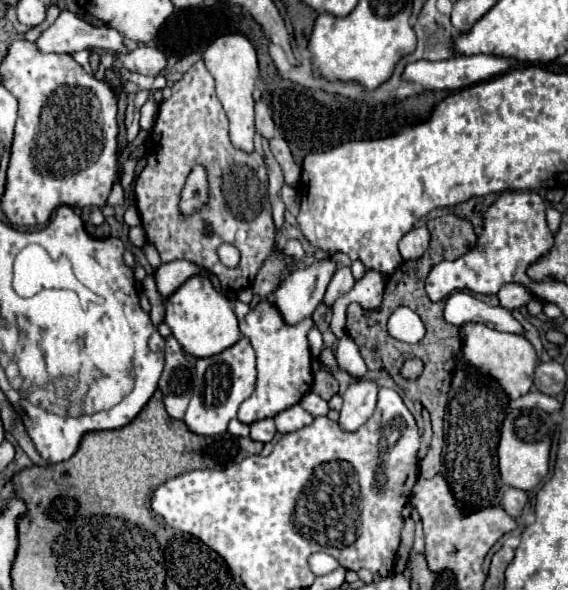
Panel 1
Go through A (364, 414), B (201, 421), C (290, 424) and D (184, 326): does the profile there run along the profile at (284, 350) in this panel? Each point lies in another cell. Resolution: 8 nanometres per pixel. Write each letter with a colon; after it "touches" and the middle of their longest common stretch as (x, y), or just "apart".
A: apart
B: touches (255, 370)
C: touches (286, 408)
D: touches (239, 328)

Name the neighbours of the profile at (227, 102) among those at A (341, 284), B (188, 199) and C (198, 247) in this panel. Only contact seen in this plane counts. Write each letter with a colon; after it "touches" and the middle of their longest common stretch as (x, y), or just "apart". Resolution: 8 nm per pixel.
A: apart
B: apart
C: touches (223, 110)

